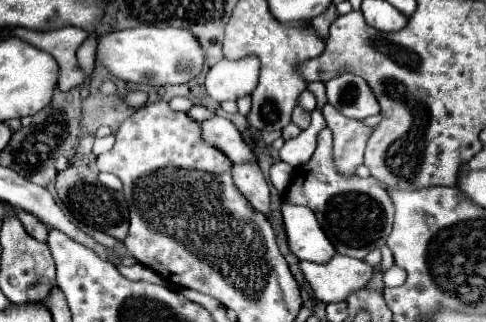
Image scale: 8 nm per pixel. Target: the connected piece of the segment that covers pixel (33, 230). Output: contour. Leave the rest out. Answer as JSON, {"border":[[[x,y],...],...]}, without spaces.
{"border":[[[18,210],[18,218],[22,220],[25,230],[31,236],[34,236],[36,240],[46,240],[48,228],[46,228],[34,214],[30,214],[30,212],[26,212],[26,210]]]}

